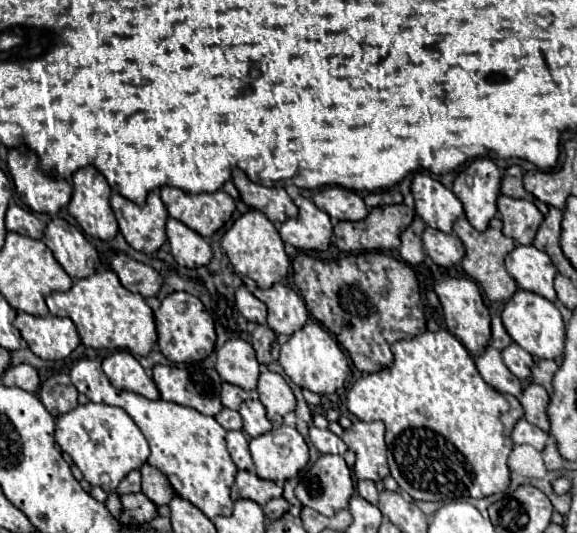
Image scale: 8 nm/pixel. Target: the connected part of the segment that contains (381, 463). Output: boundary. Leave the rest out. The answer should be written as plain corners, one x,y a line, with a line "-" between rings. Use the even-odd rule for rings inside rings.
353,419
353,425
343,431
341,439
357,455
353,467
357,479
381,481
383,477
389,475
389,465
385,455
387,447
383,435
385,435
385,427
379,421
367,423
367,421

